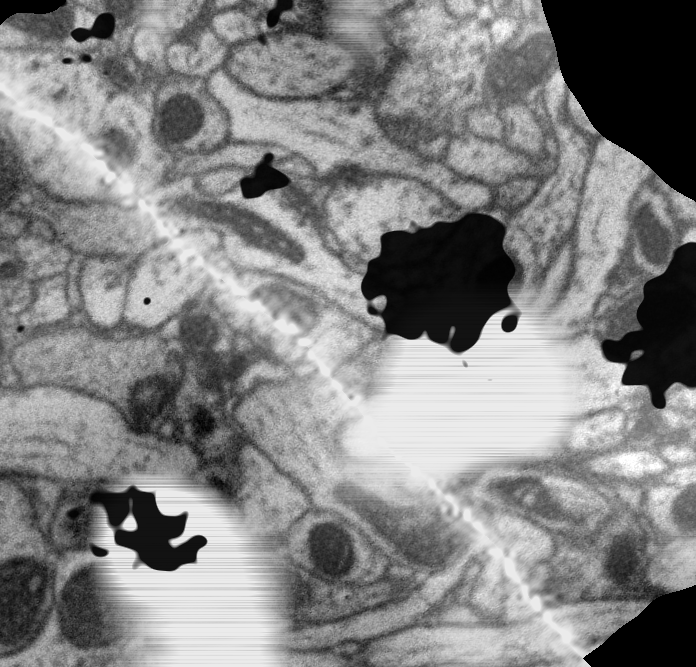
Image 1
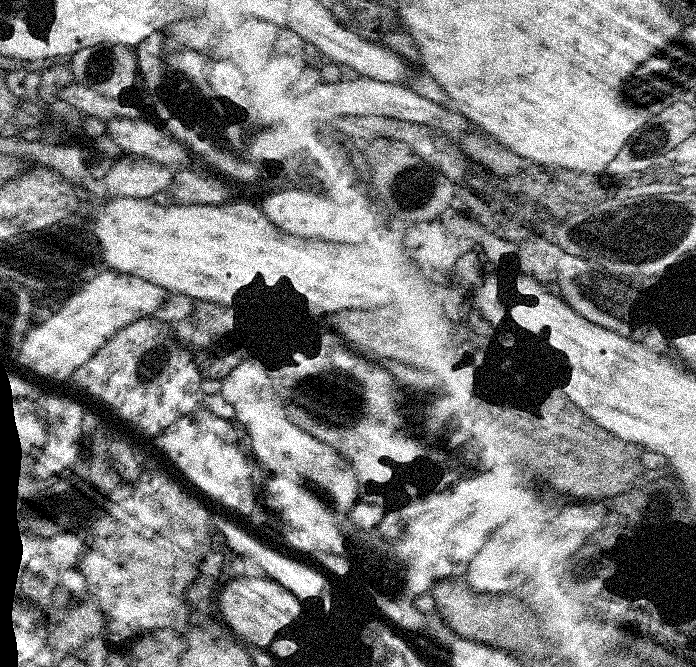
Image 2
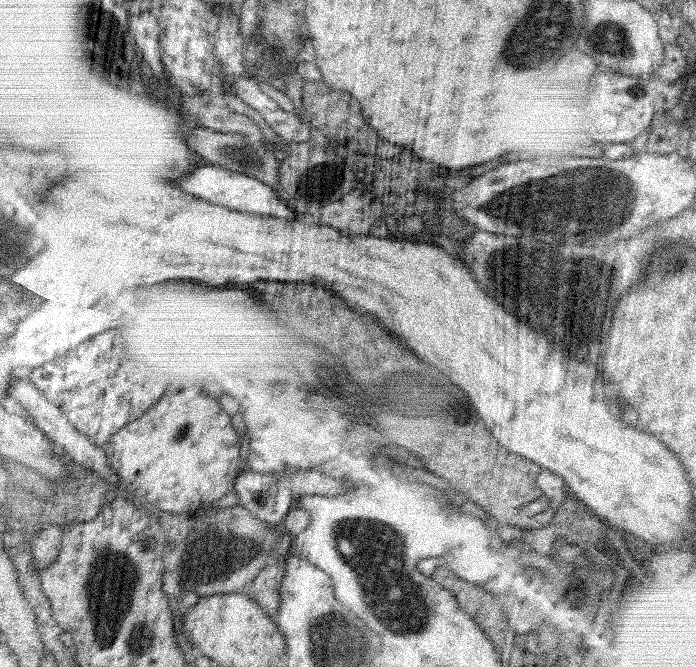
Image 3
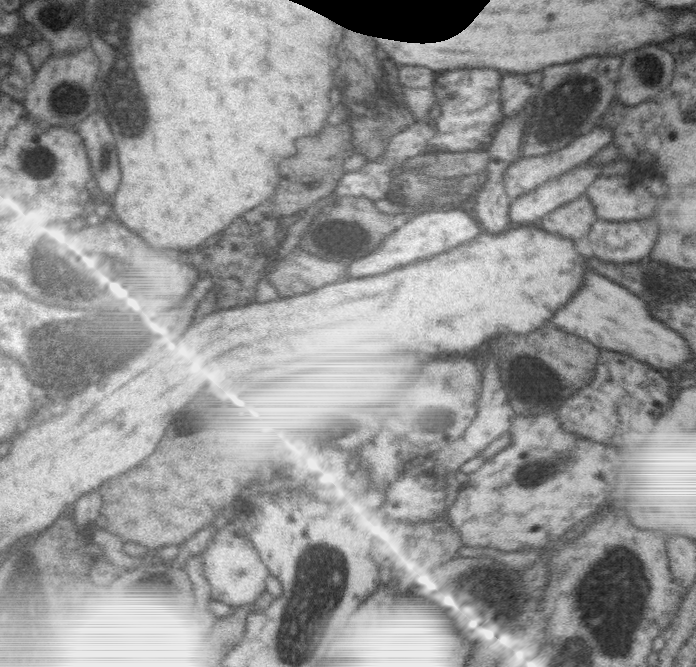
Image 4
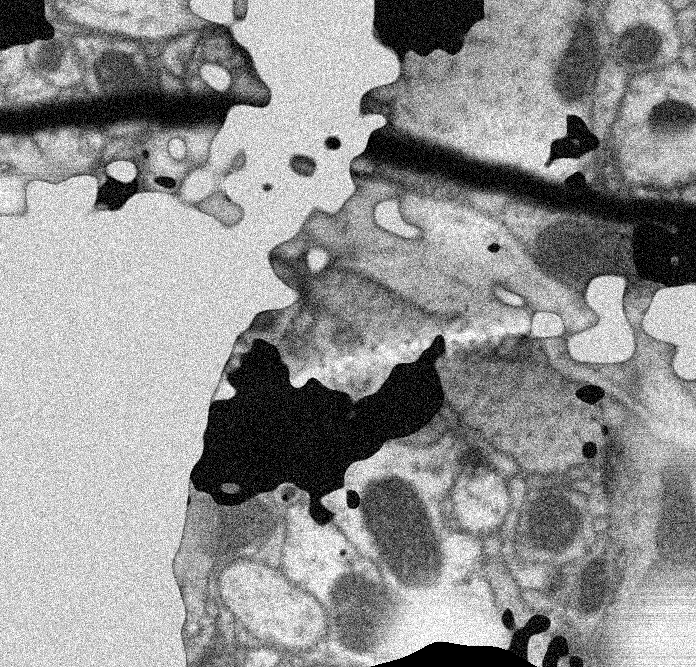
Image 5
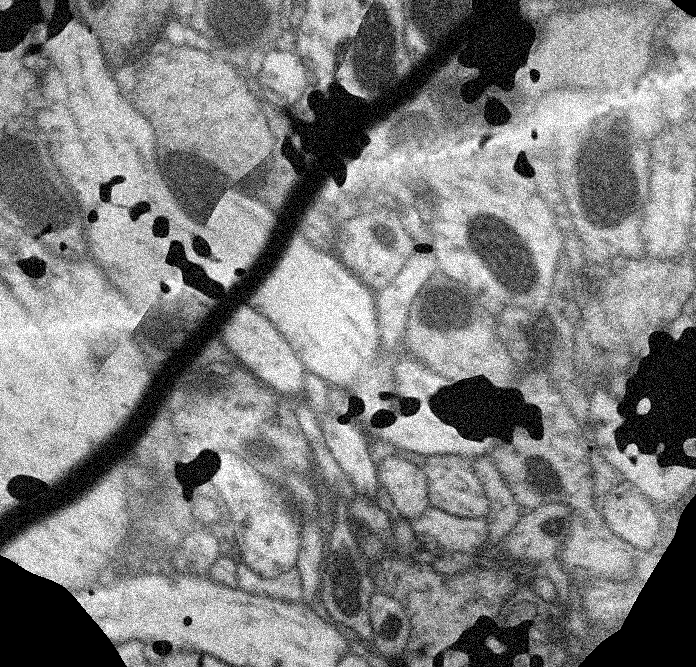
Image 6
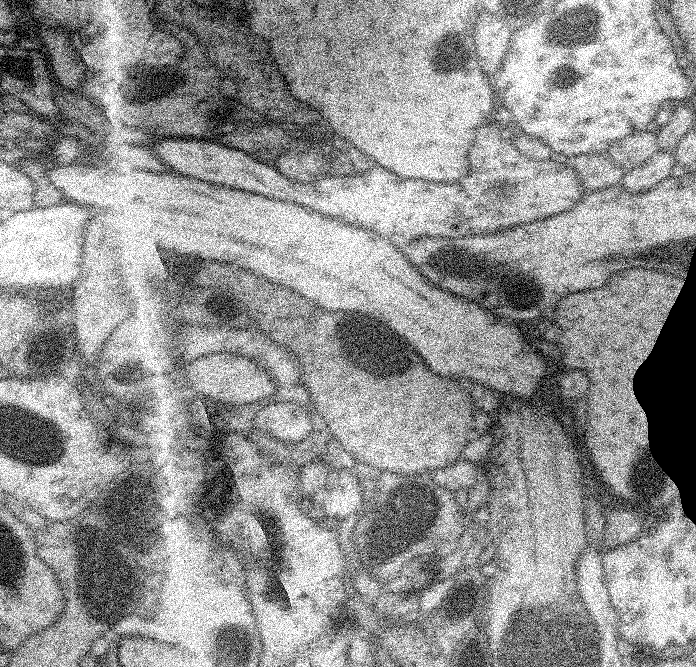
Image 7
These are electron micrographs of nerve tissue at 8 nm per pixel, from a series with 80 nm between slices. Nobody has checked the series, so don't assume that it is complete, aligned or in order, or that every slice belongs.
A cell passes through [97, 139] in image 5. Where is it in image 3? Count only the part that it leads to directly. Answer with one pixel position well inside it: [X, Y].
[19, 173]

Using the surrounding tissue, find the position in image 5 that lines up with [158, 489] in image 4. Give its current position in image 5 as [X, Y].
[549, 409]

